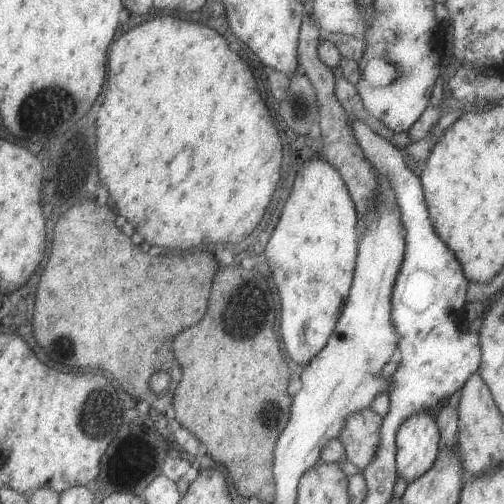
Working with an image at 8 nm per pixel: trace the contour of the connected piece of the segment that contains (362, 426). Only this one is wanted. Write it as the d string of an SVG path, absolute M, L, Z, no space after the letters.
M370 406L349 414L341 432L339 442L345 452L345 460L359 468L359 473L373 460L379 442L379 424L381 417L371 410Z

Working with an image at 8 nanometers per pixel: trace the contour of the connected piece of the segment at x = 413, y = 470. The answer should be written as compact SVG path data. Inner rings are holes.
M427 412L409 416L397 428L394 443L396 475L411 484L433 466L440 450L435 418Z

